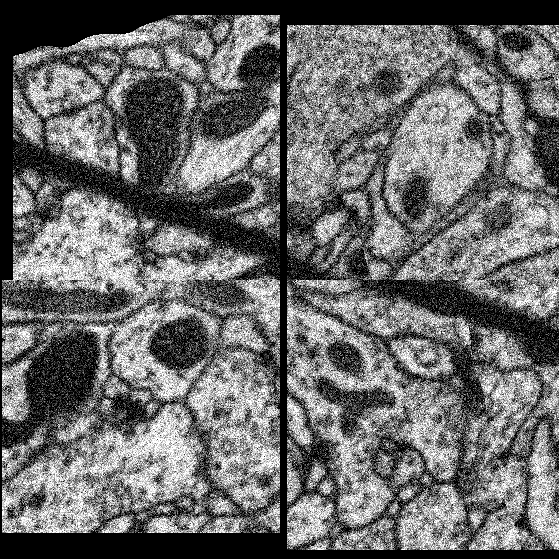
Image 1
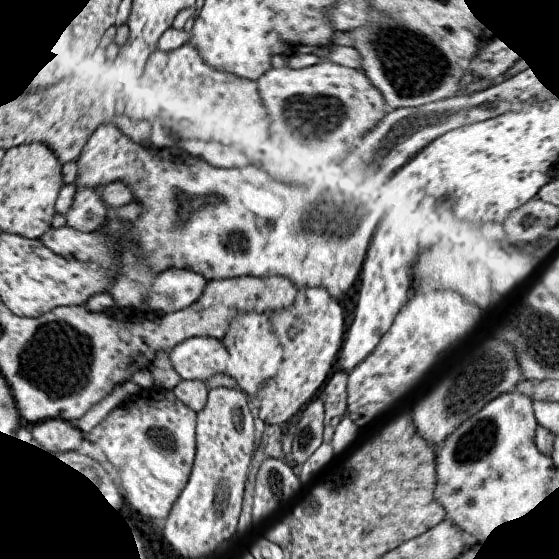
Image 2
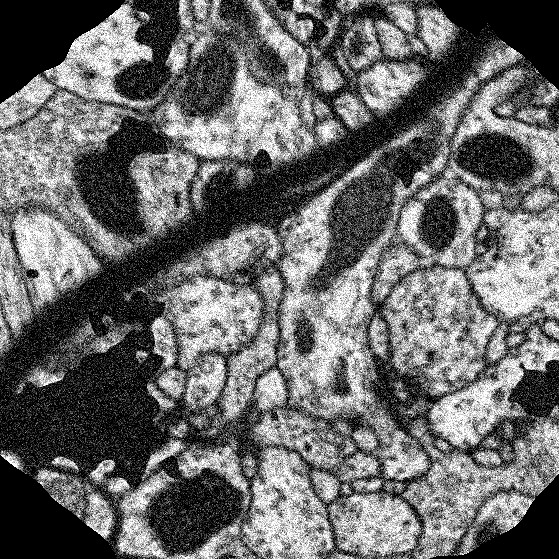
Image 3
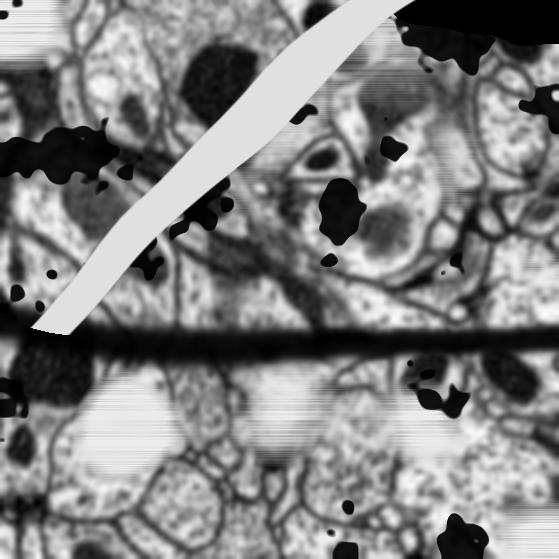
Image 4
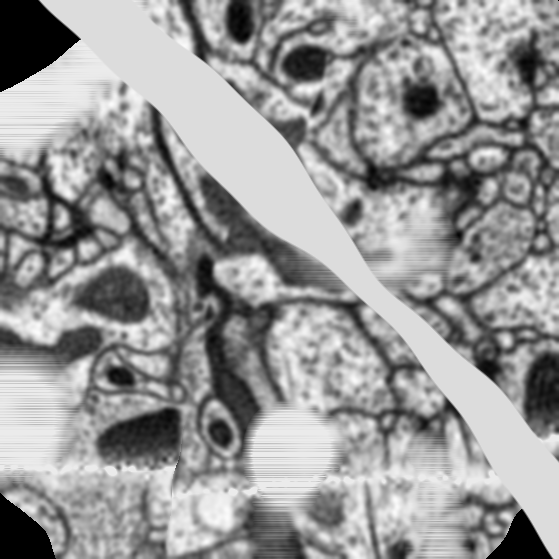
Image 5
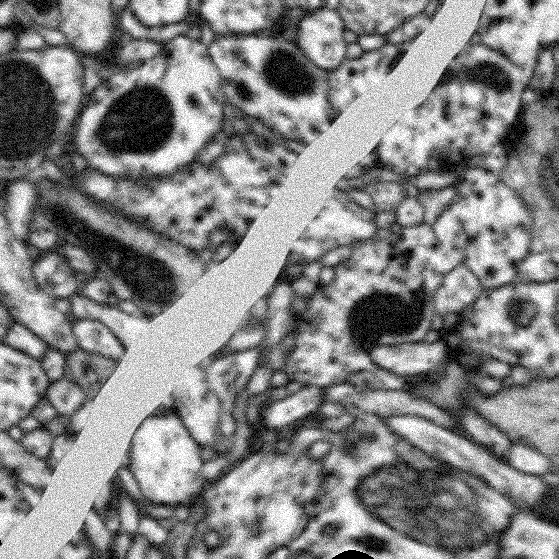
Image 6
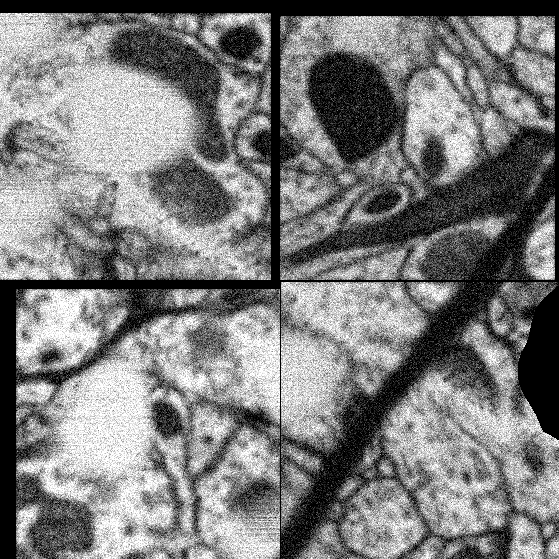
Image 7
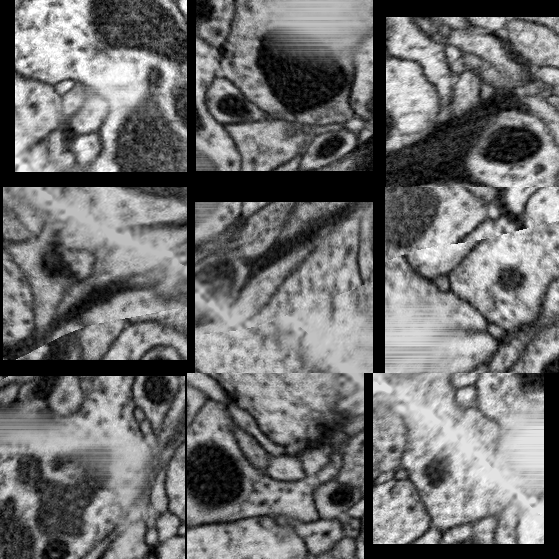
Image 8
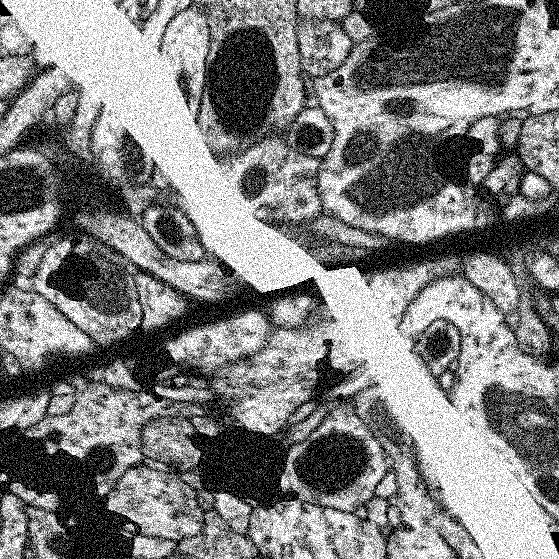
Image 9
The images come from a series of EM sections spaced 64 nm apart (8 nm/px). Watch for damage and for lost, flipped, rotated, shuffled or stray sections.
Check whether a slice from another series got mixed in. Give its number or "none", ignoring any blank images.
6

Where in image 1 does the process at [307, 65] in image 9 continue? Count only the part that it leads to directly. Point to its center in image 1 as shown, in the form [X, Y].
[272, 32]

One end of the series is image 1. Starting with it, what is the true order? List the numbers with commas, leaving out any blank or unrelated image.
1, 2, 3, 4, 5, 7, 8, 9

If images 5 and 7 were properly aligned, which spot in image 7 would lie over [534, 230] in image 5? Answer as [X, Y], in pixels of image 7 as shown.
[374, 465]

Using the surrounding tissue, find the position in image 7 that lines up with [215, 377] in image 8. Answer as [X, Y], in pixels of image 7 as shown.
[228, 400]

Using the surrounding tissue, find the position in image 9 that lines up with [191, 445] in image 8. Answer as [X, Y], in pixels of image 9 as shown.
[353, 437]

